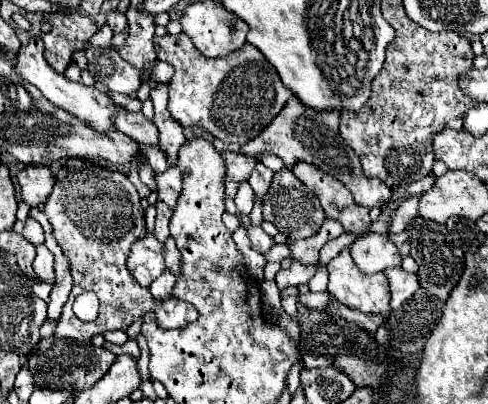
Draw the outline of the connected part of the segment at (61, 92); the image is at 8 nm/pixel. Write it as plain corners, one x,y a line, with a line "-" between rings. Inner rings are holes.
34,36
30,40
28,46
22,46
22,50
18,52
18,74
28,80
30,84
34,84
54,106
74,114
76,118
80,118
82,122
86,122
90,128
94,128
96,132
108,132
108,130
116,130
116,124
112,122
114,116
118,116
120,112
124,112
126,108
112,102
104,92
100,92
98,88
92,86
84,86
78,82
70,82
68,78
56,74
46,62
44,62
44,44
40,36

